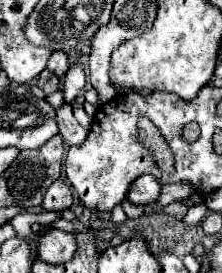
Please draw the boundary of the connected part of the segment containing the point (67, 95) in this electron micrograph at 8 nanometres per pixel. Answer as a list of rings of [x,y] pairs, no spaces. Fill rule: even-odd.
[[[77,60],[71,68],[69,74],[65,74],[65,84],[63,84],[63,102],[71,104],[79,92],[83,92],[87,80],[85,80],[85,72],[81,68],[81,62]]]

